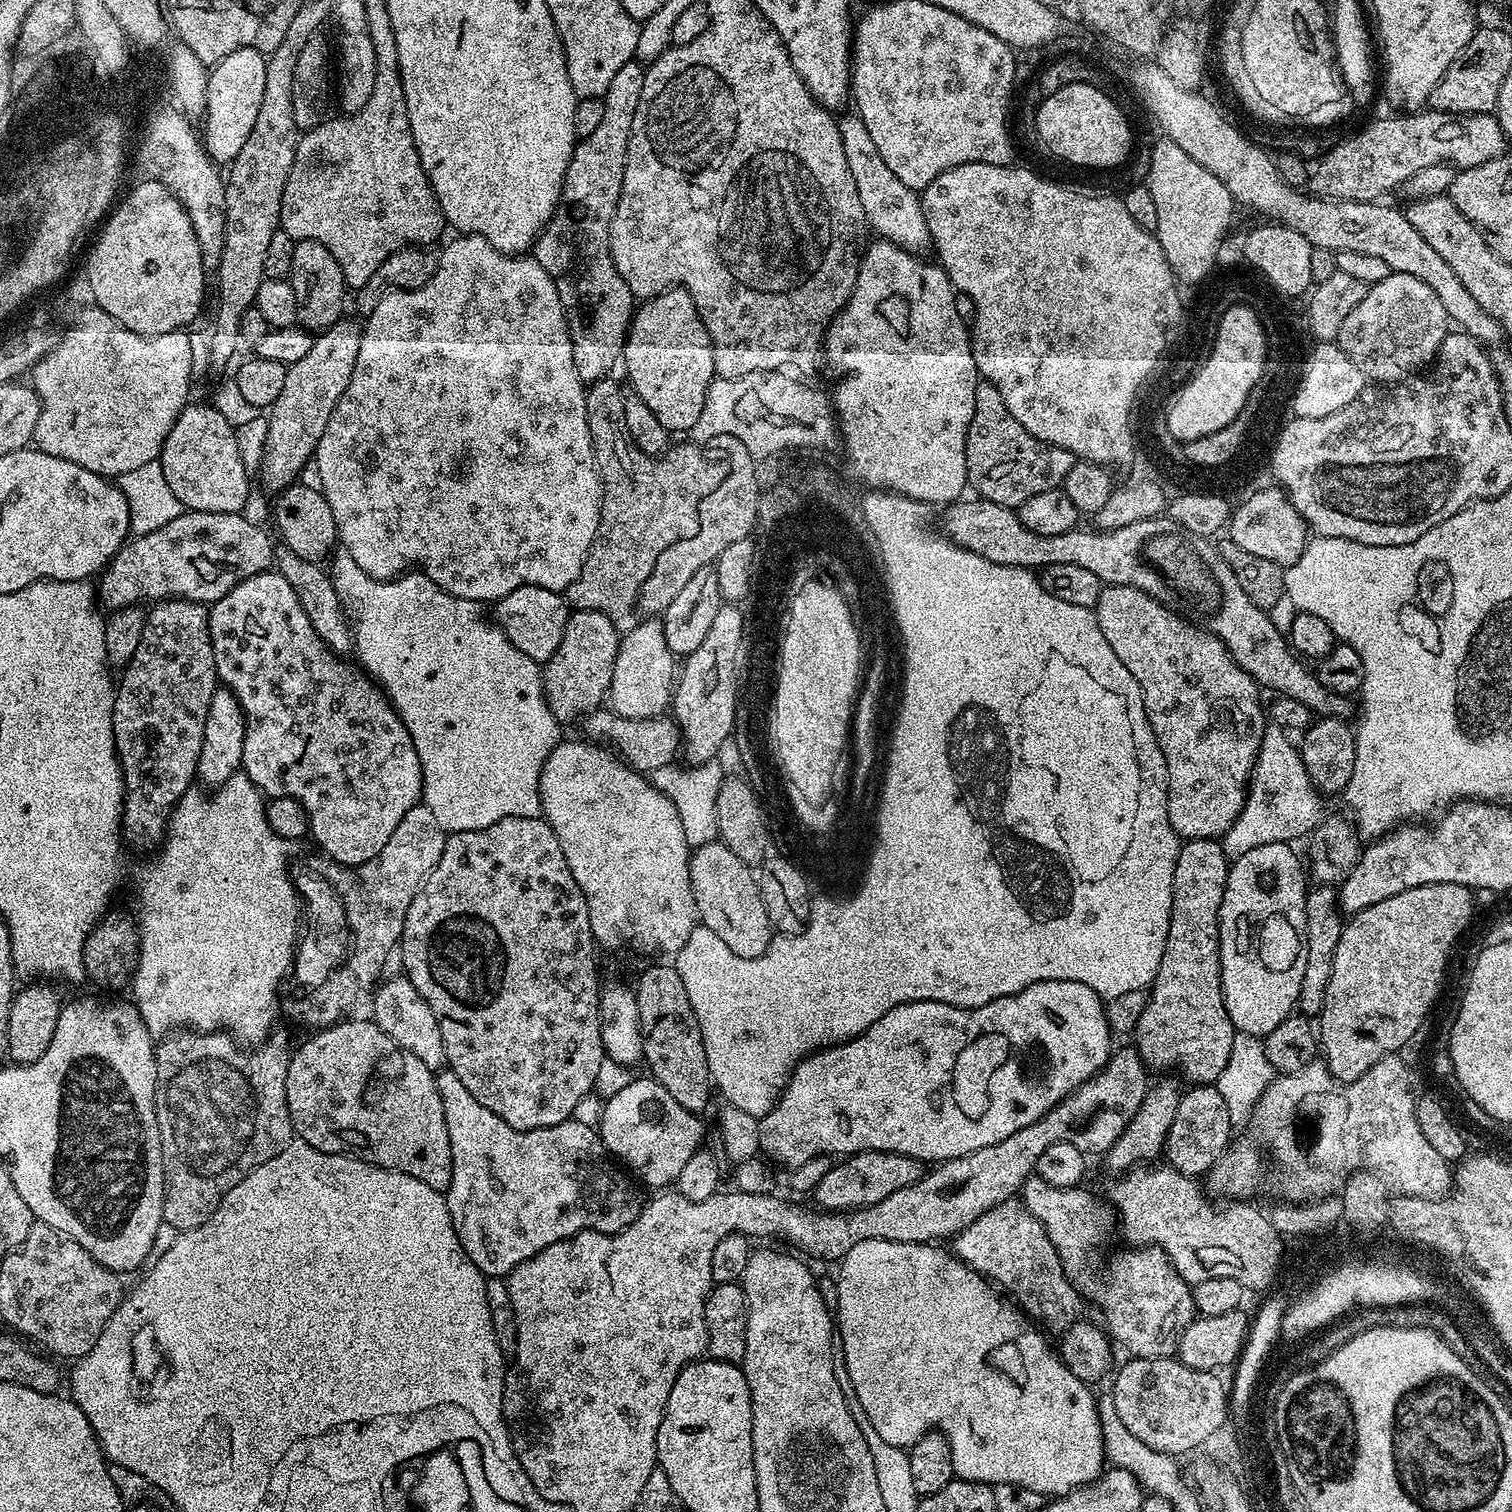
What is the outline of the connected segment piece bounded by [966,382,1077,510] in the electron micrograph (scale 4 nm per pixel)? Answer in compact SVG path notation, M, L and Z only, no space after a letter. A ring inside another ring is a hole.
M977 383L974 390L974 418L966 434L966 470L973 492L981 500L989 500L1016 510L1034 494L1042 494L1051 488L1060 488L1070 466L1077 457L1053 444L1042 442L1006 410L1002 394L992 384Z

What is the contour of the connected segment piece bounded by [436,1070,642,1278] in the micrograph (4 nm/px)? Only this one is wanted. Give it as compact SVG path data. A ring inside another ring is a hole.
M450 1070L441 1071L436 1077L436 1085L438 1086L438 1094L442 1098L442 1110L446 1114L446 1130L450 1134L450 1150L452 1151L452 1181L446 1193L450 1218L454 1230L458 1234L458 1242L462 1242L462 1250L470 1258L470 1262L474 1262L474 1266L478 1266L478 1270L484 1273L485 1277L507 1277L509 1272L513 1272L518 1265L534 1254L538 1254L546 1246L559 1240L568 1240L577 1232L589 1230L593 1232L620 1232L636 1221L642 1207L640 1192L632 1185L633 1177L631 1175L628 1175L629 1177L623 1176L611 1164L613 1161L610 1159L610 1153L605 1148L599 1131L593 1125L591 1128L590 1125L576 1120L577 1118L569 1118L563 1120L561 1124L555 1124L549 1128L535 1128L523 1132L517 1128L511 1128L506 1122L502 1122L502 1118L498 1118L498 1114L494 1114L494 1110L486 1110L486 1106L482 1106L482 1102L478 1102L478 1098L474 1098L474 1094L470 1094L470 1090L466 1090L466 1086L462 1086L462 1078L458 1078L458 1074L454 1074Z

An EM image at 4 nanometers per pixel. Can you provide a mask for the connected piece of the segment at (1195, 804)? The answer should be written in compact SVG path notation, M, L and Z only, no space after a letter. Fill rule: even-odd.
M1134 586L1101 587L1094 611L1102 634L1106 634L1106 642L1110 642L1110 650L1118 654L1118 662L1134 674L1134 682L1140 687L1144 709L1168 771L1170 826L1184 842L1223 838L1244 806L1246 789L1266 731L1266 708L1260 705L1260 685L1238 666L1228 647L1214 633L1195 623L1187 624L1179 611Z

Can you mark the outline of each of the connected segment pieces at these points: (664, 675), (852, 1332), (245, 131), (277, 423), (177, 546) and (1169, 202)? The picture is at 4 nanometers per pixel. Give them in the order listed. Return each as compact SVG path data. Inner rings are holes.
M649 618L621 637L618 656L611 675L608 702L611 709L626 719L661 717L669 707L676 676L676 658L666 642L664 623Z
M867 1240L850 1249L838 1264L840 1276L835 1277L838 1302L834 1305L838 1340L844 1349L844 1365L850 1374L850 1382L854 1382L856 1400L862 1402L862 1410L866 1410L870 1426L878 1430L878 1438L882 1438L882 1442L890 1442L890 1446L907 1450L927 1432L938 1431L950 1442L954 1470L959 1479L980 1480L983 1484L993 1486L1017 1484L1026 1486L1026 1490L1038 1490L1038 1494L1045 1498L1070 1494L1076 1489L1076 1480L1081 1480L1084 1484L1084 1476L1099 1480L1102 1474L1096 1470L1096 1452L1105 1451L1097 1397L1092 1396L1093 1389L1084 1381L1074 1378L1074 1374L1070 1374L1057 1349L1048 1345L1049 1337L1043 1331L1036 1332L1037 1325L1011 1299L1001 1295L987 1276L981 1276L959 1256L940 1247L944 1246L937 1246L932 1242L899 1244L889 1240Z
M239 48L234 50L234 54L222 58L222 62L209 71L206 90L208 111L203 121L202 144L213 161L231 162L242 149L246 138L250 137L266 86L265 61L265 53L253 48Z
M341 318L323 329L313 339L309 352L298 358L298 362L288 365L286 383L266 412L268 429L264 435L264 455L258 473L258 479L272 494L279 494L297 483L302 469L309 467L316 455L326 422L330 422L330 414L354 370L362 331L361 321L356 320Z
M185 510L178 518L174 518L174 522L166 522L166 526L145 536L136 536L132 545L129 543L116 551L99 577L98 596L103 607L105 604L108 610L126 608L139 601L136 600L139 596L144 600L152 600L151 602L183 598L211 606L246 578L269 571L274 564L274 543L254 521L247 520L246 517L247 515L239 512Z
M1160 138L1152 148L1146 187L1154 198L1154 210L1158 214L1158 226L1154 229L1157 242L1166 258L1176 264L1176 271L1184 280L1198 280L1208 271L1220 241L1220 232L1234 215L1230 190L1226 190L1206 166L1198 166L1178 142L1167 138Z

